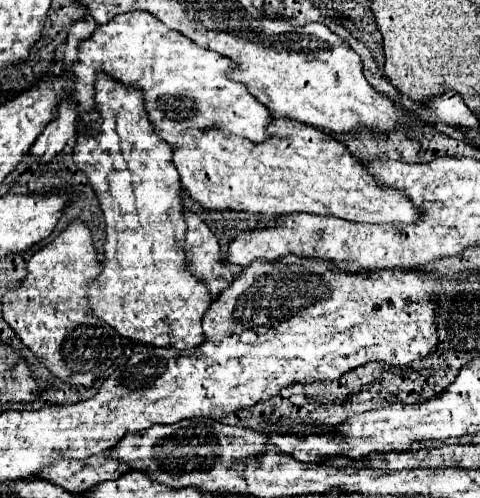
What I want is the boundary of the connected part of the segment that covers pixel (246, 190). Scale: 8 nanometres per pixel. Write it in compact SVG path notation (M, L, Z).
M274 119L268 127L270 139L252 143L242 137L232 137L220 129L196 133L184 145L174 149L174 163L186 191L204 209L234 209L264 215L292 215L292 213L318 213L334 215L348 221L362 223L416 223L422 211L400 191L376 181L362 161L358 161L344 143L336 141L330 133L300 121Z

